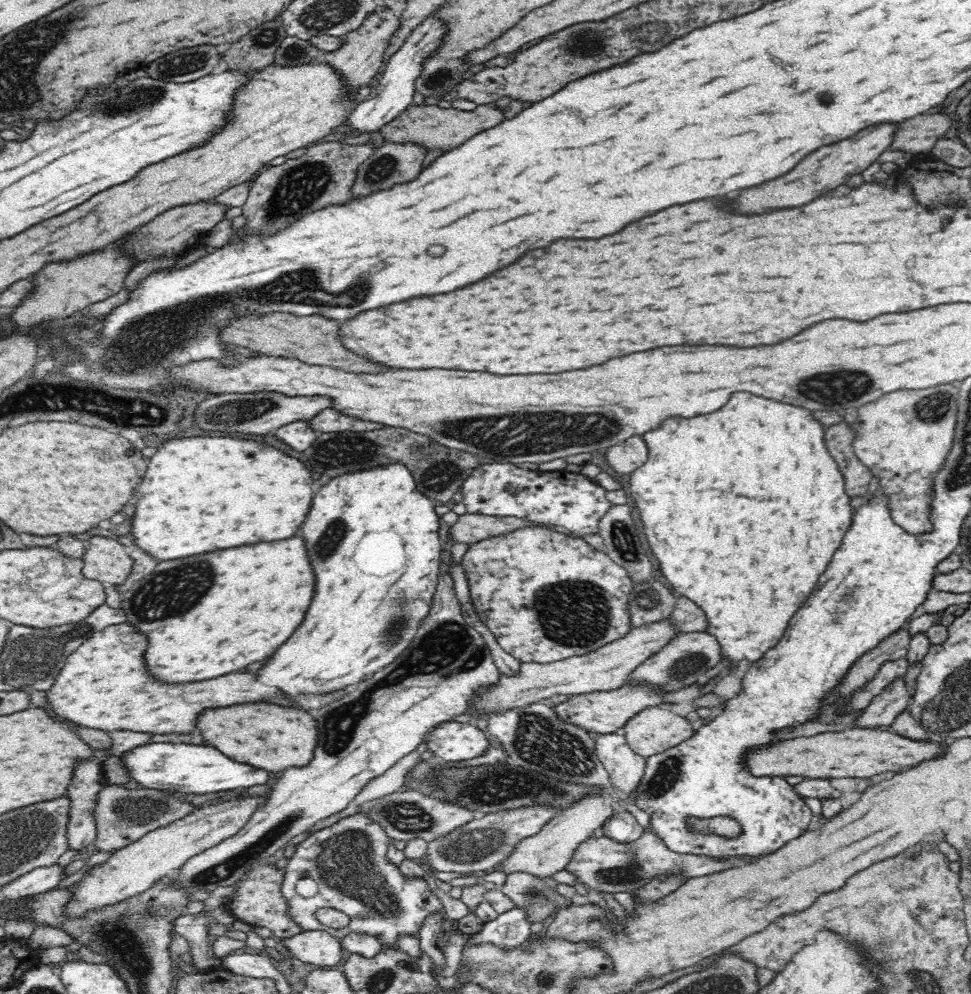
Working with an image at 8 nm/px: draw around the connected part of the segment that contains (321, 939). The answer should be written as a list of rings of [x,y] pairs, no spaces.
[[[303,930],[284,938],[281,947],[290,956],[314,966],[338,966],[342,962],[340,939],[323,930]]]

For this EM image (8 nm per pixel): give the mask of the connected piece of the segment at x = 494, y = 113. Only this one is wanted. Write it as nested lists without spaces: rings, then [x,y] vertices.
[[[430,102],[408,106],[400,116],[379,128],[378,131],[386,141],[418,143],[428,150],[434,150],[434,148],[452,150],[452,148],[464,144],[464,140],[468,140],[470,136],[474,136],[482,130],[488,130],[488,128],[500,124],[502,120],[504,120],[504,114],[494,103],[477,105],[472,111],[464,111],[453,107],[436,106],[434,102]]]

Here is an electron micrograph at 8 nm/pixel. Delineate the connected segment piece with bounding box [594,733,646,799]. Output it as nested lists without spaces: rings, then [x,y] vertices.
[[[596,733],[596,755],[610,775],[621,795],[633,799],[637,784],[645,773],[646,759],[635,754],[625,736]]]

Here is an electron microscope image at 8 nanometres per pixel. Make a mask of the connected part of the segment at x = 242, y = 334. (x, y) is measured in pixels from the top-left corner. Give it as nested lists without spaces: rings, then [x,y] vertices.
[[[274,312],[268,314],[264,318],[242,318],[242,320],[232,320],[222,332],[220,338],[224,342],[236,344],[236,346],[244,346],[256,352],[268,356],[284,356],[284,358],[298,358],[309,365],[316,366],[334,366],[334,368],[342,368],[346,372],[384,372],[388,368],[368,362],[366,358],[360,358],[358,354],[352,354],[348,350],[344,350],[340,338],[338,338],[338,322],[326,320],[322,316],[308,316],[308,318],[300,318],[294,314],[282,314],[282,312]]]

